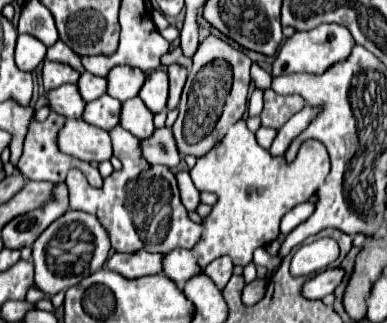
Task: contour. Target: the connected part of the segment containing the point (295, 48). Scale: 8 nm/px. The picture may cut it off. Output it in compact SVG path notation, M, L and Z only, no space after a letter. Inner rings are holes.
M320 24L314 30L308 32L296 32L290 36L272 62L272 76L292 74L292 72L324 72L324 68L330 68L336 60L342 60L352 50L352 36L350 32L340 24Z

